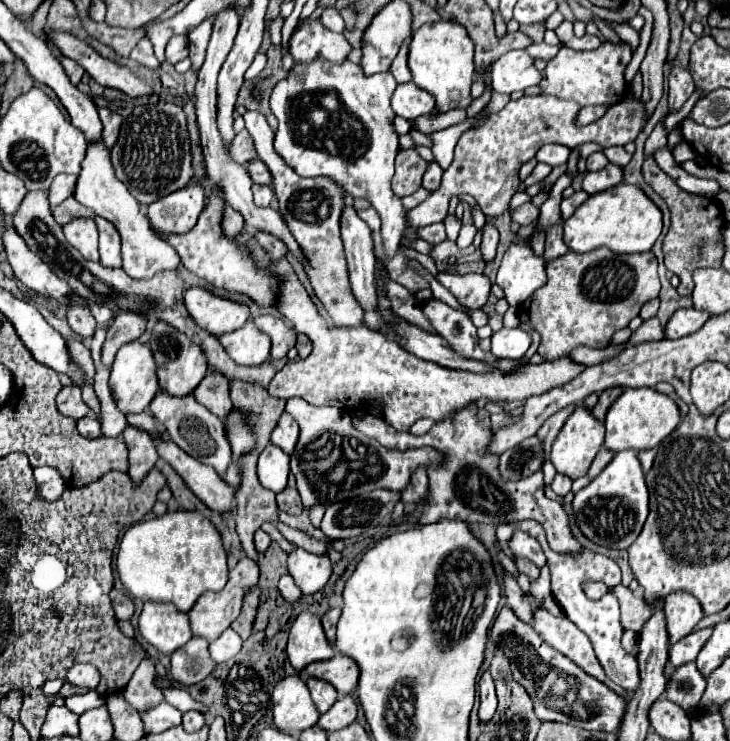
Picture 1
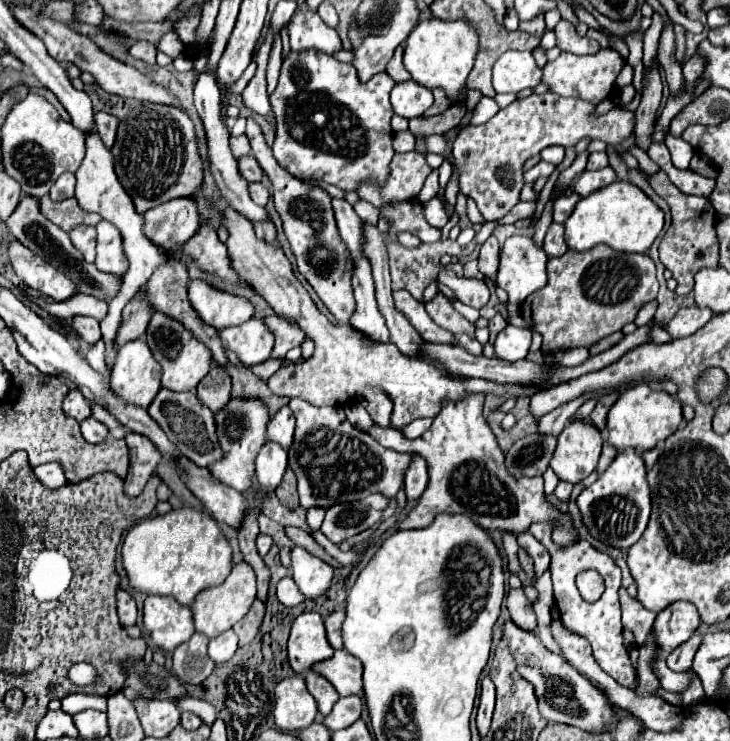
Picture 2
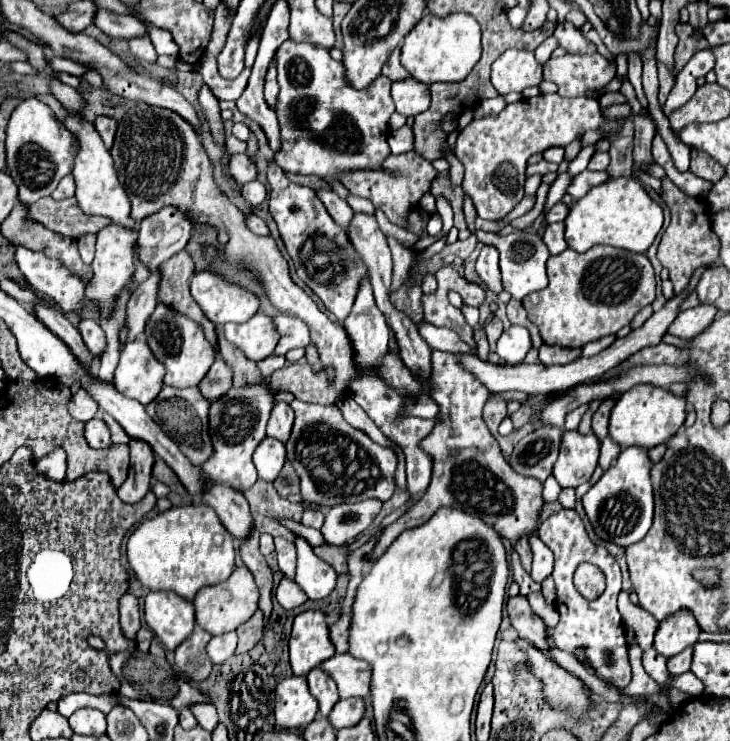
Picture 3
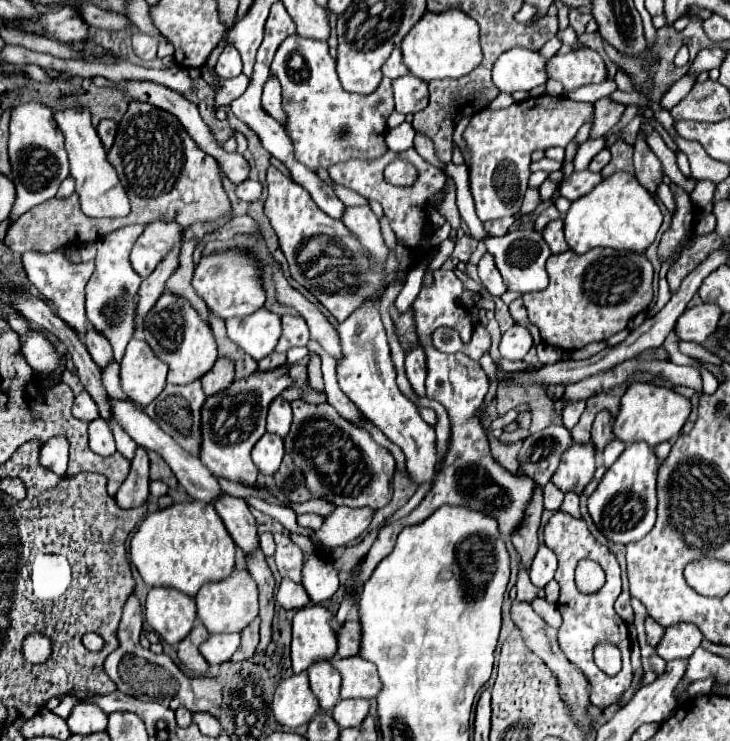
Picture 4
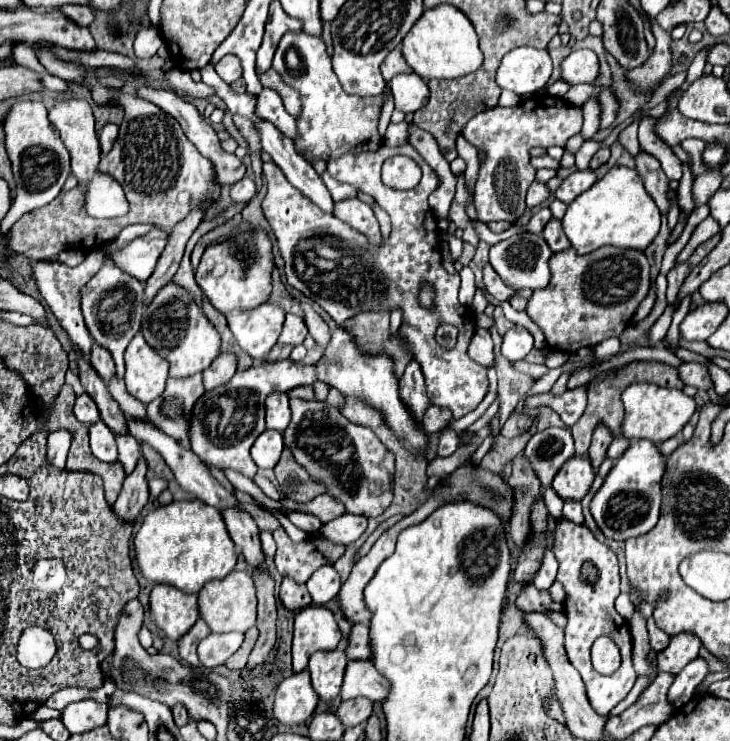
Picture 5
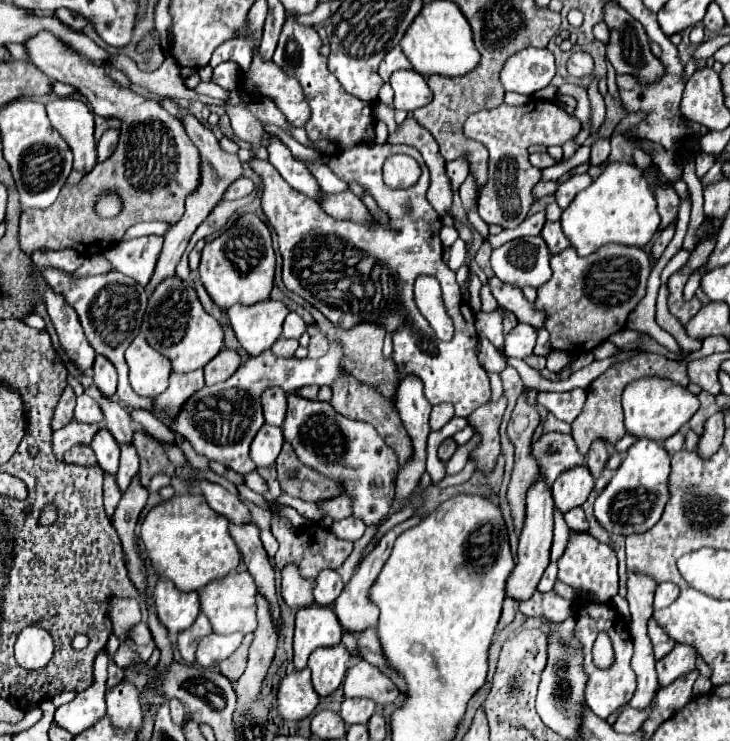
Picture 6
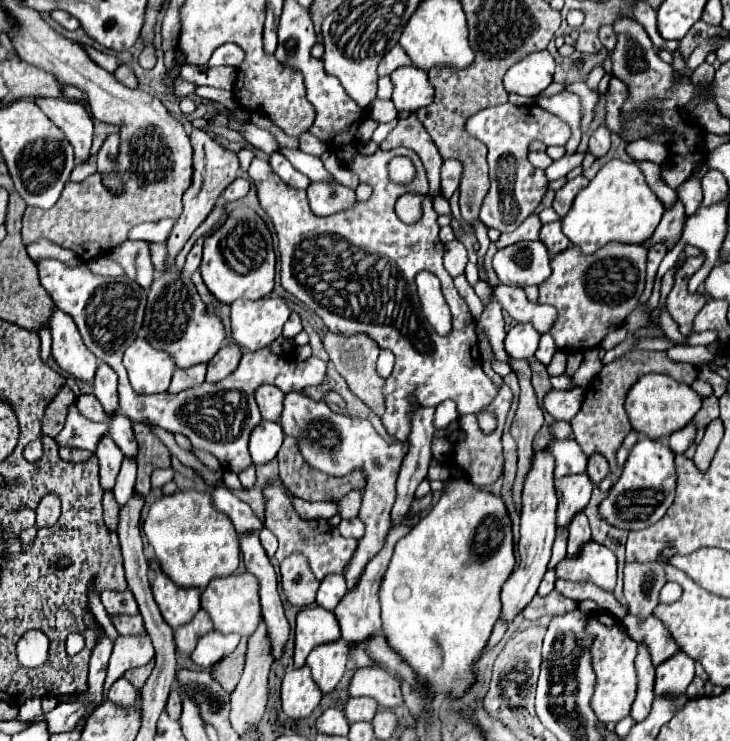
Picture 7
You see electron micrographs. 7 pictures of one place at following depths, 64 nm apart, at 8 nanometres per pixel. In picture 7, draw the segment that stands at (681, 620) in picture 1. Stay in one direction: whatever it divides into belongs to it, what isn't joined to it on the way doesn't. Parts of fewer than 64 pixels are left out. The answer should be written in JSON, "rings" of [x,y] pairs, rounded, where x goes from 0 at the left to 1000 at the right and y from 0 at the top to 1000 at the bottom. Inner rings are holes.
{"rings":[[[929,877],[915,893],[907,893],[899,901],[899,937],[934,937],[951,915],[951,891]]]}

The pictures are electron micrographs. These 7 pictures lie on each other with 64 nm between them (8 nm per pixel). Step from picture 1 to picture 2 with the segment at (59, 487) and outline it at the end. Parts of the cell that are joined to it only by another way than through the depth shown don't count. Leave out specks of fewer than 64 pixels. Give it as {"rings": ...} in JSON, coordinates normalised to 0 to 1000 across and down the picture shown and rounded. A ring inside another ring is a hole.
{"rings":[[[66,623],[66,626],[49,629],[49,632],[47,632],[47,640],[49,640],[49,645],[52,645],[66,661],[79,661],[82,656],[90,653],[88,637],[85,637],[82,626],[77,626],[77,623]]]}

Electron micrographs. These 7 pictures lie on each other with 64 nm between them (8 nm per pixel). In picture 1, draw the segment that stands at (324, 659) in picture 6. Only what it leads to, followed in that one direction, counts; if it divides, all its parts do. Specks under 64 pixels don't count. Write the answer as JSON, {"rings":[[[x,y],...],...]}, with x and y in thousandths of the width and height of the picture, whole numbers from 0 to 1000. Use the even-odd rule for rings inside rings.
{"rings":[[[422,915],[419,918],[422,928],[425,928],[425,937],[427,937],[427,945],[430,945],[430,953],[436,955],[438,964],[444,964],[463,942],[463,934],[455,923],[444,920],[444,918],[433,918],[433,915]]]}

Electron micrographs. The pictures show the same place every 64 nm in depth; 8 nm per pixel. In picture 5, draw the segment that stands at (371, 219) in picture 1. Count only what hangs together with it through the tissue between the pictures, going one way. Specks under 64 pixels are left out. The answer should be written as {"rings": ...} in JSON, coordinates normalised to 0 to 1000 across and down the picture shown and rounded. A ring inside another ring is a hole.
{"rings":[[[444,232],[444,235],[441,235],[441,243],[444,243],[447,254],[452,256],[452,262],[455,262],[455,267],[458,267],[460,273],[466,273],[468,267],[488,267],[488,265],[490,265],[488,254],[482,254],[479,248],[468,248],[468,246],[458,243],[449,232]]]}

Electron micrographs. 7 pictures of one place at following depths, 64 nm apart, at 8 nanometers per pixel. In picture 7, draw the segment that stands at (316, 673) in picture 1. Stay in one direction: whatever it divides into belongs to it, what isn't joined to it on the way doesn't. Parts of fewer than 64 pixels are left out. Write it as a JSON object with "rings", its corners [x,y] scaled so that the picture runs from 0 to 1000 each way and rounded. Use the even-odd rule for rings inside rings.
{"rings":[[[518,899],[490,901],[477,926],[479,939],[507,939],[521,953],[540,955],[551,947],[548,923]]]}

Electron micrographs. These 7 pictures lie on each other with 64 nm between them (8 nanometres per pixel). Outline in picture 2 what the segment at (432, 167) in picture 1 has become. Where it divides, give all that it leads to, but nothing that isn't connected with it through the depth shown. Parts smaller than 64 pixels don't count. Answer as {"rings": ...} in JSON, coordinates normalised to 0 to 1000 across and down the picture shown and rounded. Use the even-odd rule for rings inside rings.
{"rings":[[[592,229],[586,235],[586,240],[584,240],[584,246],[581,246],[578,259],[575,259],[575,273],[589,270],[600,259],[600,254],[603,254],[603,248],[600,248],[600,229]]]}

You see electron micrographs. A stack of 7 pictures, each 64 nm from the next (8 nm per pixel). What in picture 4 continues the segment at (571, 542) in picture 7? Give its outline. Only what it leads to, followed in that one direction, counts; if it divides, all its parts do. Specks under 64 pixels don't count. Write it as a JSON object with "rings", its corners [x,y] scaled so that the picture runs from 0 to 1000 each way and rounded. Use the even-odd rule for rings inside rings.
{"rings":[[[784,664],[773,667],[773,677],[770,677],[767,688],[778,691],[778,694],[784,694],[784,696],[789,696],[789,699],[795,699],[795,686],[792,686],[792,667],[784,667]]]}

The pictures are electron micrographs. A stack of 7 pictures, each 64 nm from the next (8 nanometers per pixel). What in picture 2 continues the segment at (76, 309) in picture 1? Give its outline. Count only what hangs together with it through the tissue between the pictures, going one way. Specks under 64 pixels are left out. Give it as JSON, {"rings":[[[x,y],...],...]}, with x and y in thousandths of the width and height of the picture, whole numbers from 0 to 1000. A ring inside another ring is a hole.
{"rings":[[[104,426],[96,432],[99,443],[88,443],[90,451],[101,451],[99,445],[104,445],[104,451],[110,451],[110,456],[115,456],[121,464],[129,464],[137,456],[137,440],[134,432],[121,429],[121,426]]]}

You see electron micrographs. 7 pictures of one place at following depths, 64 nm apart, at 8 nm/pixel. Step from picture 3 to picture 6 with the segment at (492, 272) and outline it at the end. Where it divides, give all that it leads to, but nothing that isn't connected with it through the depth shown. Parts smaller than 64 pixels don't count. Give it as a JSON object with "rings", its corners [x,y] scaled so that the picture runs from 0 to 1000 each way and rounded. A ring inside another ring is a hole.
{"rings":[[[679,372],[668,375],[668,386],[671,386],[677,402],[682,405],[682,410],[690,413],[690,416],[696,416],[696,418],[701,418],[710,426],[712,435],[721,435],[721,437],[726,437],[732,443],[742,440],[745,424],[737,421],[737,418],[732,418],[732,413],[718,402],[718,397],[715,397],[712,389],[696,386],[696,383],[685,381]]]}

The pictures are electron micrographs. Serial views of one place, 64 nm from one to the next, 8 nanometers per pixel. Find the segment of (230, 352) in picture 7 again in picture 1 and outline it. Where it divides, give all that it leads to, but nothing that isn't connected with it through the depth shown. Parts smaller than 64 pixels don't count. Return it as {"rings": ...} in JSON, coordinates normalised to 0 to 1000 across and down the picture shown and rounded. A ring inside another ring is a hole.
{"rings":[[[285,502],[279,507],[274,521],[266,526],[266,537],[304,567],[318,556],[315,516],[299,502]]]}

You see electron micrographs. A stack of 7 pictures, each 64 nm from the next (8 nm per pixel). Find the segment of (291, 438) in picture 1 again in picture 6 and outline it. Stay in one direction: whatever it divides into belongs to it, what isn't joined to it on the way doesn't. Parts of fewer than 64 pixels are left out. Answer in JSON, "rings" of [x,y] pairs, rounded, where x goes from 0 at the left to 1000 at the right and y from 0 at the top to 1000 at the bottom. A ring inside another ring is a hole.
{"rings":[[[370,524],[359,532],[359,551],[362,551],[362,567],[370,575],[386,575],[392,564],[392,529],[384,524]]]}

